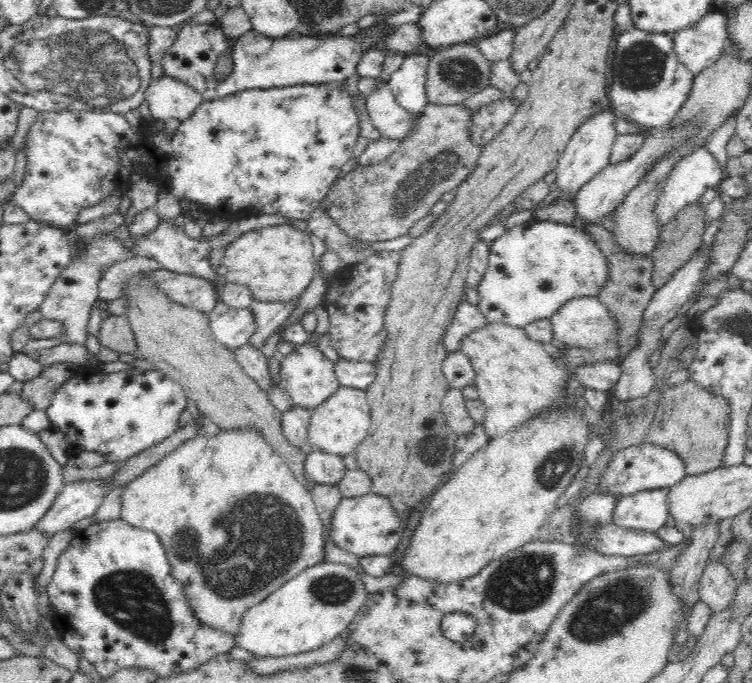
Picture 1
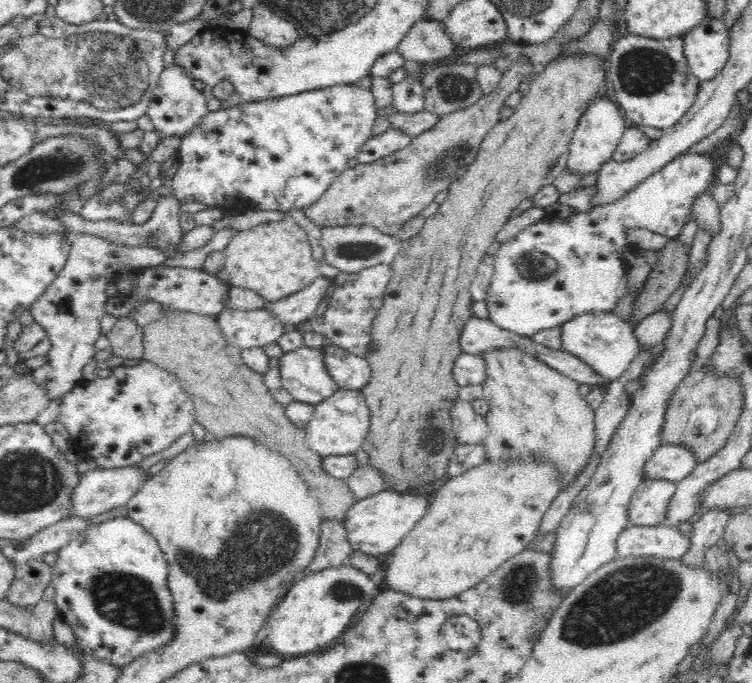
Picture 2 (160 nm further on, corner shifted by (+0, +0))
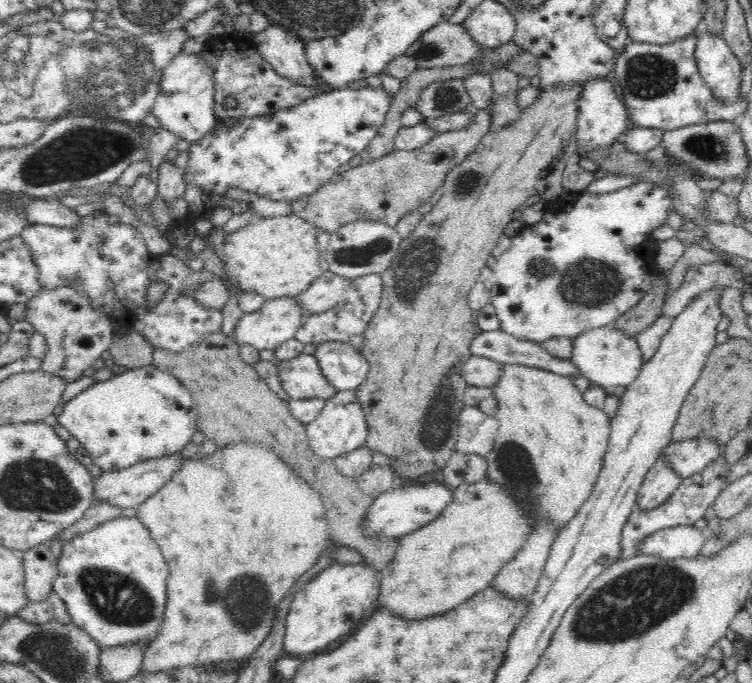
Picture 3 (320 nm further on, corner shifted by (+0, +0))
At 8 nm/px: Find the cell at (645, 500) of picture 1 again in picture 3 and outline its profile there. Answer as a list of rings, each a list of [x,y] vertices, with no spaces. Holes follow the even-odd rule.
[[[662,452],[647,472],[637,494],[636,504],[644,511],[652,510],[668,500],[682,481],[683,478],[672,469],[666,455]]]

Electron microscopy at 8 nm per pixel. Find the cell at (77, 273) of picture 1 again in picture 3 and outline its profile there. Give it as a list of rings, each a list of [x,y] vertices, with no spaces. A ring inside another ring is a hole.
[[[56,286],[54,290],[42,288],[27,302],[25,318],[46,337],[48,350],[41,370],[55,374],[68,383],[79,380],[83,372],[102,356],[102,352],[109,350],[116,333],[110,317],[93,308],[85,292],[79,292],[75,286]]]

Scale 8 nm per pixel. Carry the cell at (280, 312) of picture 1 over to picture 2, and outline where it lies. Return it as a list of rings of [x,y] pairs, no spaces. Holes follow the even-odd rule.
[[[320,276],[314,282],[311,282],[306,288],[295,292],[294,294],[284,297],[278,302],[266,304],[266,309],[276,315],[280,322],[286,327],[300,325],[304,321],[308,321],[318,306],[322,304],[322,300],[328,294],[328,288],[334,287],[332,278]]]

